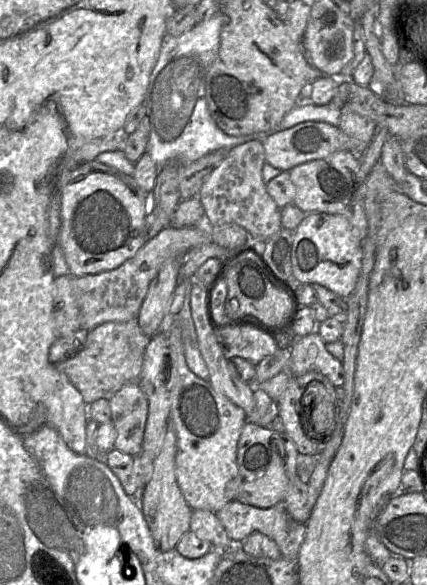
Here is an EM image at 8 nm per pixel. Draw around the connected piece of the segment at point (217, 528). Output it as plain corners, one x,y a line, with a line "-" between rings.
193,510
190,530
194,532
198,538
208,541
213,549
224,551
232,544
232,540
228,537
224,526
215,513
210,511

